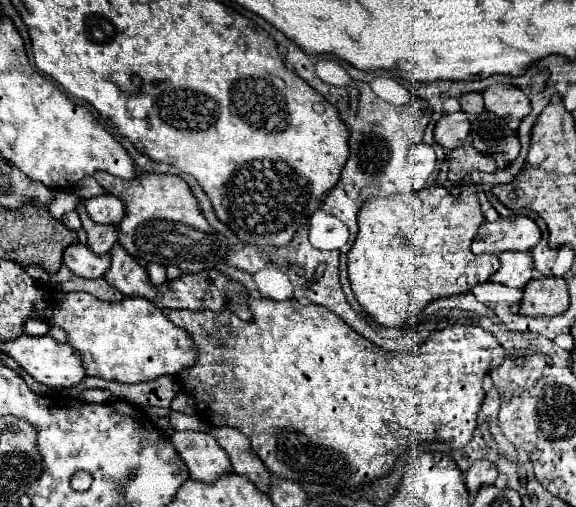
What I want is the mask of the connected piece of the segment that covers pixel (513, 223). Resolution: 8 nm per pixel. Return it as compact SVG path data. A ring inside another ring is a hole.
M527 215L499 217L497 221L485 221L471 245L473 253L493 253L503 251L531 251L541 239L537 223Z

